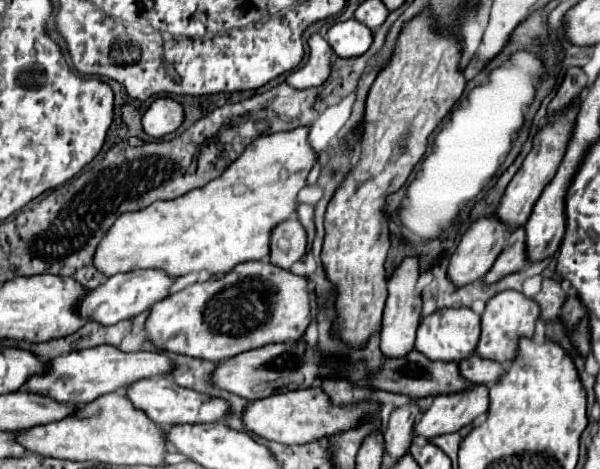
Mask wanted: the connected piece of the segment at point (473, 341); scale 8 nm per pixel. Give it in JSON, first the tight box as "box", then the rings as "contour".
{"box":[415,307,479,363],"contour":[[[467,307],[457,309],[437,309],[433,315],[425,317],[417,329],[415,349],[421,351],[431,361],[453,361],[461,363],[471,357],[479,341],[479,315]]]}

